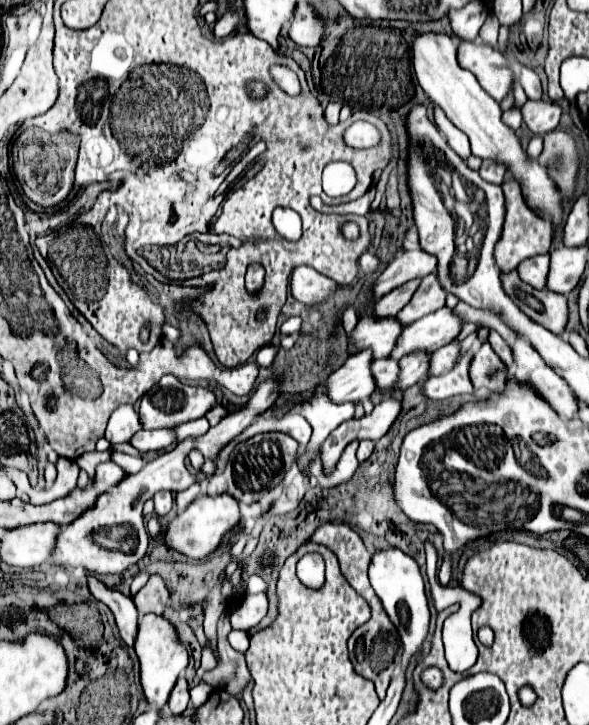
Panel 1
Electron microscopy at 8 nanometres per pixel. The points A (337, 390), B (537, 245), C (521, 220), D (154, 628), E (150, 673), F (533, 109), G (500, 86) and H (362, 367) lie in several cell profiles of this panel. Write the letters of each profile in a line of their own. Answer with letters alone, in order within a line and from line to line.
A H
B C
D E
F
G

